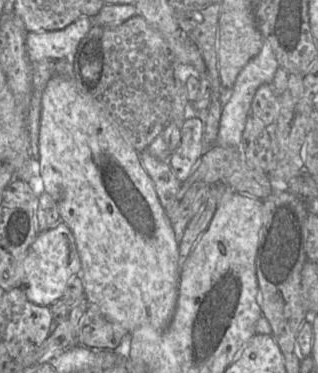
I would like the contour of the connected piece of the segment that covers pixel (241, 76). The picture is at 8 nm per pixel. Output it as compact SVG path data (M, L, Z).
M263 40L260 52L240 71L233 87L233 93L223 106L217 137L217 145L222 147L239 146L242 143L246 120L251 114L251 104L257 89L262 84L272 84L279 64L270 43Z

